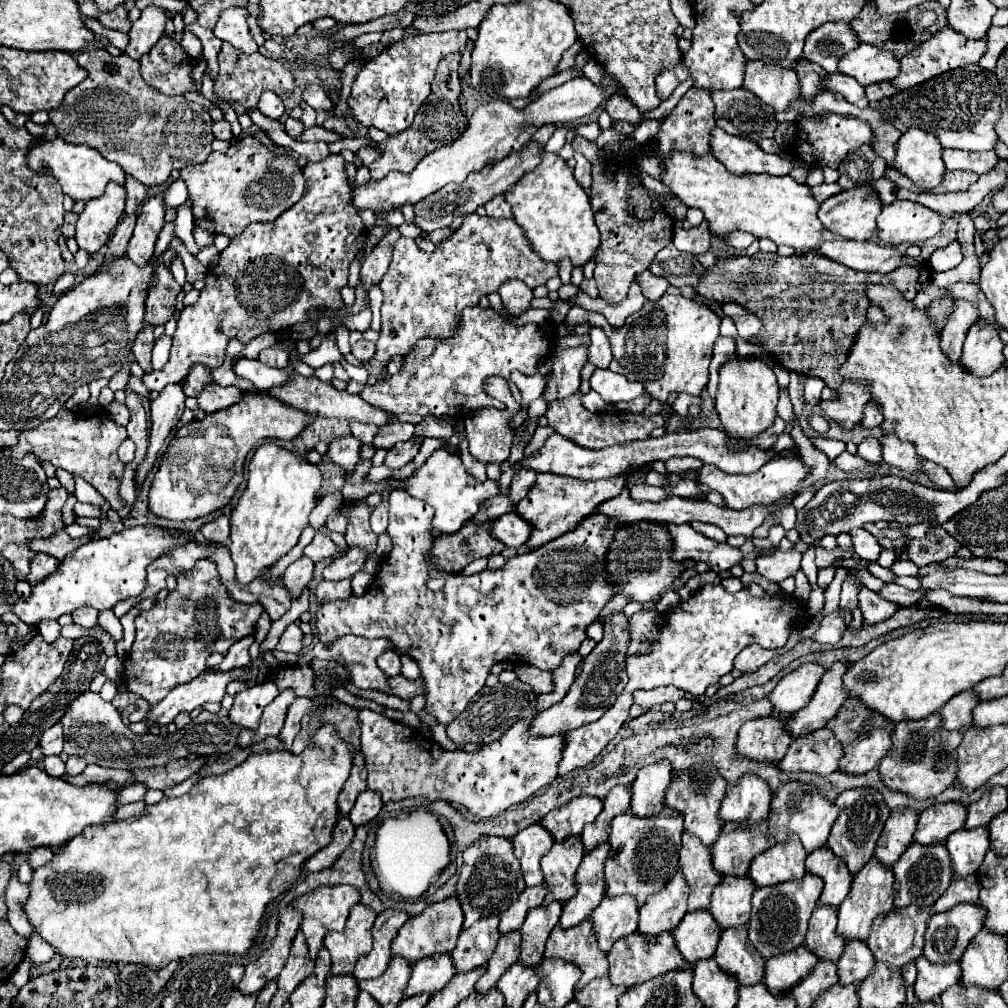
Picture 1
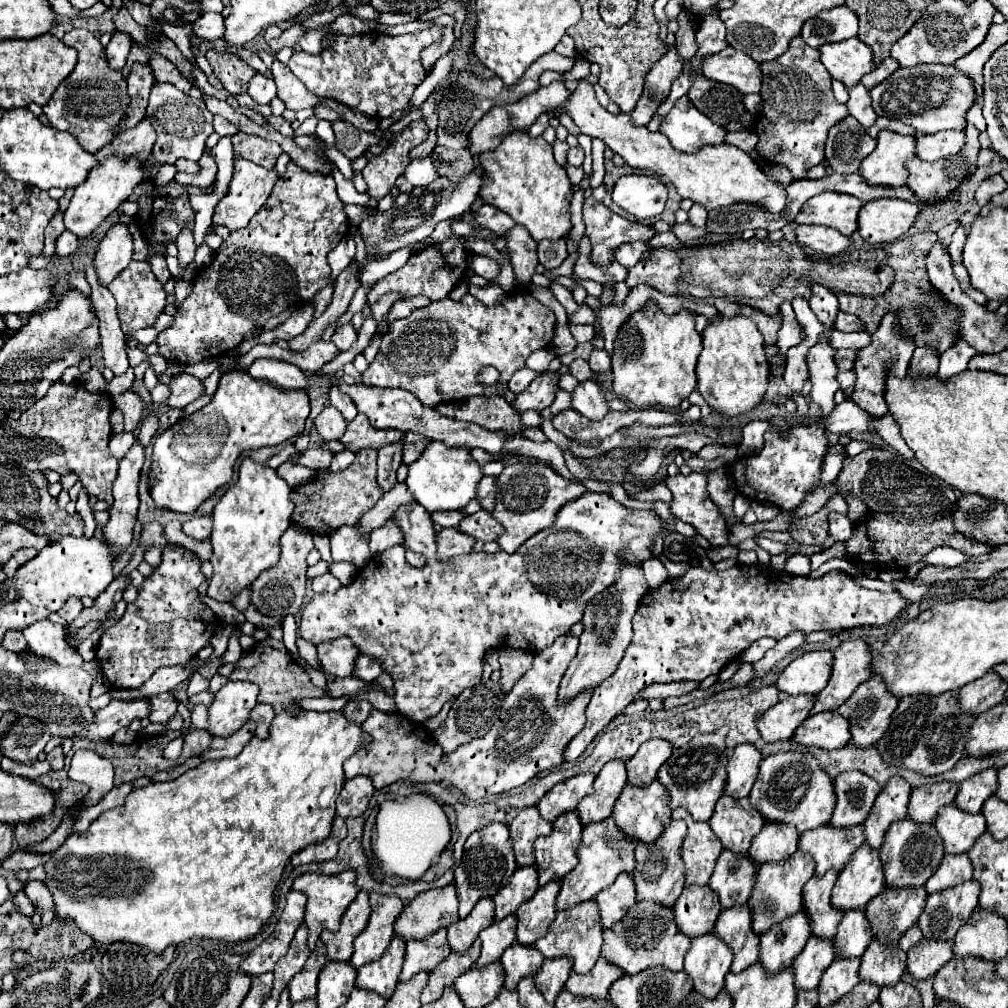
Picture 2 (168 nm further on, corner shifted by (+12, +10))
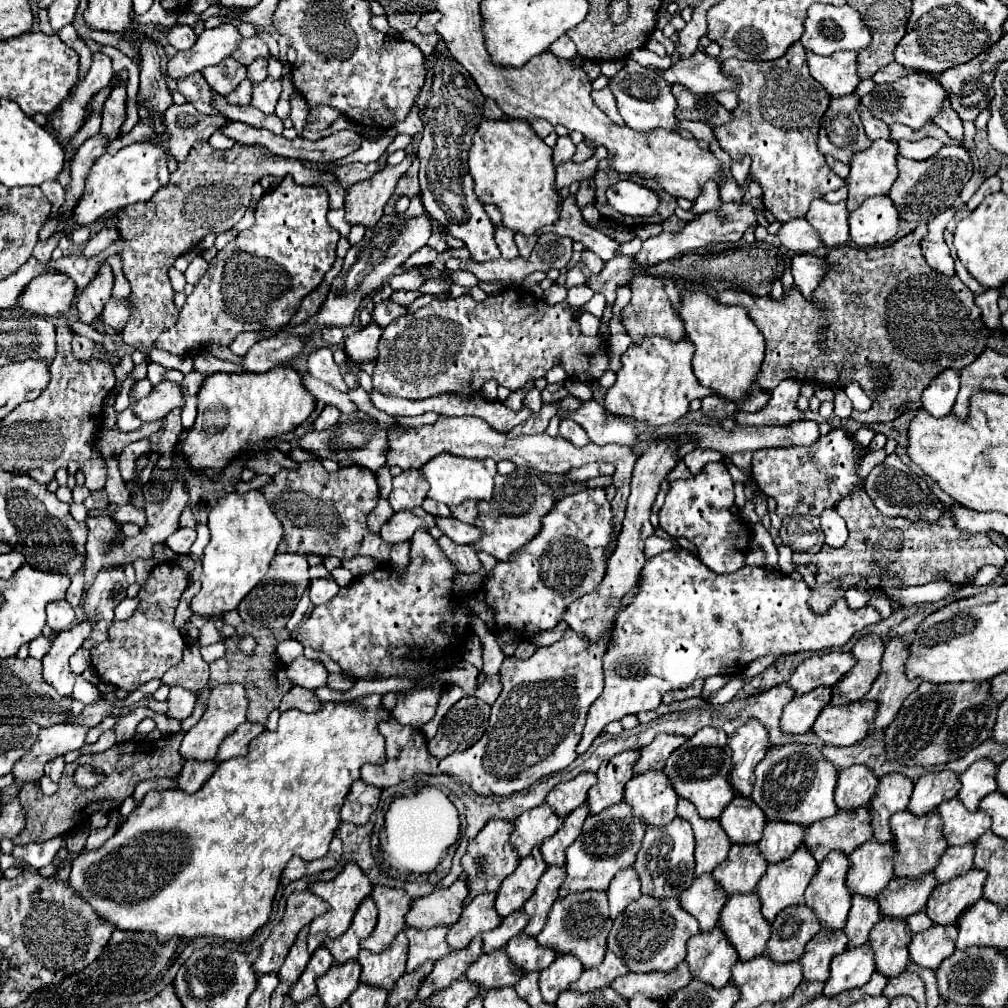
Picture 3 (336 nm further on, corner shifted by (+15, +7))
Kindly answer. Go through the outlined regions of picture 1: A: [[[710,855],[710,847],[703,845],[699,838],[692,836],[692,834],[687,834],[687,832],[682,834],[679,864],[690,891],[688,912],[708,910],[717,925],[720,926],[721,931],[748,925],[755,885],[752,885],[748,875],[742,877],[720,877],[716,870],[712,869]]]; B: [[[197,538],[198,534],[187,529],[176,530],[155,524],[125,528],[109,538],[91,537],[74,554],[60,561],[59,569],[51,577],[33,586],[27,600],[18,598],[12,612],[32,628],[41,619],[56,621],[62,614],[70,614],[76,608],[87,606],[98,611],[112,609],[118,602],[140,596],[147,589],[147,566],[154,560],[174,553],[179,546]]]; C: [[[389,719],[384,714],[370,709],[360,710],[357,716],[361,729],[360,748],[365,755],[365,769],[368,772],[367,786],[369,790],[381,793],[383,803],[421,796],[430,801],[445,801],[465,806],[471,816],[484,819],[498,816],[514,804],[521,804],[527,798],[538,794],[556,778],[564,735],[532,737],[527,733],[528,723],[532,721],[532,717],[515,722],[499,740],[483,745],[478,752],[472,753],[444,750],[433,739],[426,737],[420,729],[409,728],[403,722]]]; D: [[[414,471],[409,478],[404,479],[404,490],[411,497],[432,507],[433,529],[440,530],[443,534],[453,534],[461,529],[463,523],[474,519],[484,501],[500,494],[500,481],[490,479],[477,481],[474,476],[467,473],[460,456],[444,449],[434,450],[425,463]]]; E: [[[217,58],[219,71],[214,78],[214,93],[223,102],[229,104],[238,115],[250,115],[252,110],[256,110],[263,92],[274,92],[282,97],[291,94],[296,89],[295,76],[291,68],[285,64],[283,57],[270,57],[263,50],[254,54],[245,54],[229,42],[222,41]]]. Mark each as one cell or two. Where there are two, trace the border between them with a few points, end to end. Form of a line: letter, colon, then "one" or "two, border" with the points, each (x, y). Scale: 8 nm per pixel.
A: two, border (722, 877), (711, 892), (708, 909)
B: one
C: one
D: one
E: one

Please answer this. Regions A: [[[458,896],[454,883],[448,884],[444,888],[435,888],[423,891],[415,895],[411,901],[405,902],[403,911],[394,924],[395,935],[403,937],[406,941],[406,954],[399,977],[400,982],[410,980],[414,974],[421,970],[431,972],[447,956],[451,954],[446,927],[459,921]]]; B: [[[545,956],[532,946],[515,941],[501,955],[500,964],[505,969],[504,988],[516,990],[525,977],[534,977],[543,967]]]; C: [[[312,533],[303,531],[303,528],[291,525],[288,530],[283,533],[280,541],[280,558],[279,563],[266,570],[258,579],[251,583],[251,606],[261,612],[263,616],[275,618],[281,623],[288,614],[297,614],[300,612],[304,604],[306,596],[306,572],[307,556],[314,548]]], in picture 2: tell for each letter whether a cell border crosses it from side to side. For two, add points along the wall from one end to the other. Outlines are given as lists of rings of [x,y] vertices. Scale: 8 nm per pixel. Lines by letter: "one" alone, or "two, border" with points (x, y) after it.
A: two, border (445, 927), (439, 927), (423, 938), (408, 939), (406, 941)
B: one
C: one

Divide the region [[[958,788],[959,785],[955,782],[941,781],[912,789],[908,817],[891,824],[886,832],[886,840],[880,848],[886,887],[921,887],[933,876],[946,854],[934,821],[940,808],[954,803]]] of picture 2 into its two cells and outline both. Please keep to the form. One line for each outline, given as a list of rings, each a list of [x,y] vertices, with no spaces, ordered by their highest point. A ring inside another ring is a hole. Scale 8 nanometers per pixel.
[[[941,781],[912,789],[908,818],[917,824],[934,823],[938,810],[954,803],[958,788],[955,782]]]
[[[908,817],[897,820],[887,829],[886,840],[880,848],[886,887],[924,886],[941,864],[945,854],[944,844],[935,829],[935,823],[917,824]]]

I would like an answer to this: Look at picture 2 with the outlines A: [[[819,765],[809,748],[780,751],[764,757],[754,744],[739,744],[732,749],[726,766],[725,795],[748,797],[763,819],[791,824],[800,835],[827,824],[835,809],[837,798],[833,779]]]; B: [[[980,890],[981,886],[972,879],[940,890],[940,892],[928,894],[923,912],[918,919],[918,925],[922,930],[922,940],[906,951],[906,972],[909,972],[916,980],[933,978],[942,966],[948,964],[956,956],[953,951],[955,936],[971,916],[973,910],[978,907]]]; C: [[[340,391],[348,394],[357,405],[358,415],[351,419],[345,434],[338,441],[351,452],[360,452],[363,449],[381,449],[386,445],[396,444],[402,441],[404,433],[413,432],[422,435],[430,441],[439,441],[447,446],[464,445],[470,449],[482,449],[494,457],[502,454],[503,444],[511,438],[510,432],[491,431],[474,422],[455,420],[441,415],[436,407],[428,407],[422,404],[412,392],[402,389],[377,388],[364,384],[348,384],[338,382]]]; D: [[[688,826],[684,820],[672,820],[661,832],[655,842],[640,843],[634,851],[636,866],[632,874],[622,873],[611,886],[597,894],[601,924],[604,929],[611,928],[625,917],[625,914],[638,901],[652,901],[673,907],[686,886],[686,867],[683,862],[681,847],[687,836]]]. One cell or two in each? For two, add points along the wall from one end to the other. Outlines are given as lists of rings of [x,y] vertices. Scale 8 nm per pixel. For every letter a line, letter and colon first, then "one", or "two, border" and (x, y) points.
A: two, border (764, 757), (758, 764), (756, 779), (748, 796)
B: two, border (922, 937), (938, 939), (953, 939)
C: two, border (358, 413), (362, 412), (368, 421), (378, 429), (392, 428), (403, 433)
D: two, border (632, 874), (635, 897), (638, 900)

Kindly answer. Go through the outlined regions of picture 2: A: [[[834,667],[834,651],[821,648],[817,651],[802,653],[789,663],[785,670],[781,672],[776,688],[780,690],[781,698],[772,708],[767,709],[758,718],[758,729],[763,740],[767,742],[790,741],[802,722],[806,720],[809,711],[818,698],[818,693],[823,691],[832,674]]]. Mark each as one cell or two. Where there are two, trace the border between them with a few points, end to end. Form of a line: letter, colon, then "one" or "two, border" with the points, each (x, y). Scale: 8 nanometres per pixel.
A: two, border (817, 693), (800, 693), (783, 695)

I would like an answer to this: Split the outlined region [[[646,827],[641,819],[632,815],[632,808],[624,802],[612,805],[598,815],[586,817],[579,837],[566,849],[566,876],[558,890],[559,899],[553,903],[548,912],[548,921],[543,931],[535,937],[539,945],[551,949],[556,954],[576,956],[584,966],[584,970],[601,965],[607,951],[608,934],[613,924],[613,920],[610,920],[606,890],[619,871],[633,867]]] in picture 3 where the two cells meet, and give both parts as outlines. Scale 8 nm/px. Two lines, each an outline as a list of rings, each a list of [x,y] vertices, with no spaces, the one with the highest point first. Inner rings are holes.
[[[624,802],[612,805],[612,807],[604,809],[598,815],[589,815],[586,817],[579,837],[566,849],[566,876],[558,890],[559,898],[571,895],[571,893],[582,893],[588,890],[606,892],[610,882],[619,871],[633,867],[637,853],[643,842],[646,827],[641,819],[637,819],[636,816],[632,815],[632,808]]]
[[[588,890],[566,895],[553,903],[547,917],[548,921],[543,931],[535,937],[539,945],[551,949],[556,954],[576,956],[584,966],[584,970],[601,965],[607,951],[608,934],[613,924],[613,920],[610,920],[606,892]]]

